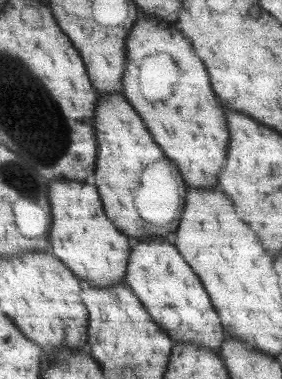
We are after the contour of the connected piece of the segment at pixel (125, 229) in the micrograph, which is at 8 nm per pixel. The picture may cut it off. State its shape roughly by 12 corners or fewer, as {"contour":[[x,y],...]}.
{"contour":[[120,92],[97,95],[94,184],[128,238],[164,238],[134,208],[146,164],[164,156]]}

